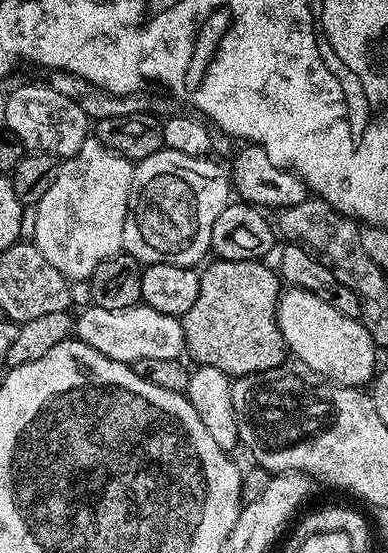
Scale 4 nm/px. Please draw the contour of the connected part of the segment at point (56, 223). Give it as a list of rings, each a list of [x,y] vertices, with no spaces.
[[[88,138],[74,156],[59,163],[56,182],[36,205],[33,244],[71,282],[85,281],[100,266],[123,251],[124,218],[134,164],[98,140]]]

